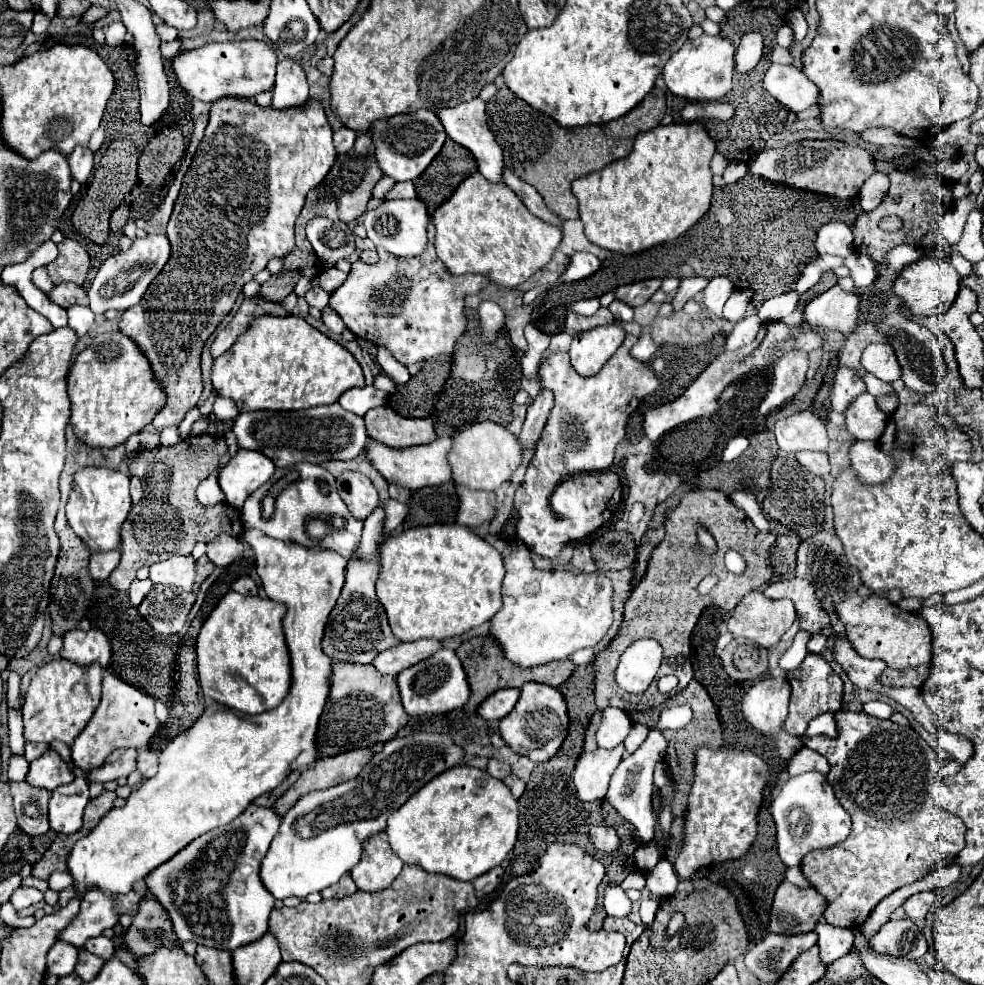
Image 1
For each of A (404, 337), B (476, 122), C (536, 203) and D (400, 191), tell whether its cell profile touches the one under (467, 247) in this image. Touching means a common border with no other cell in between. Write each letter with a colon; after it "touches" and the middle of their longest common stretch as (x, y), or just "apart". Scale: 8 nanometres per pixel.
A: touches (445, 264)
B: touches (489, 180)
C: touches (527, 207)
D: apart

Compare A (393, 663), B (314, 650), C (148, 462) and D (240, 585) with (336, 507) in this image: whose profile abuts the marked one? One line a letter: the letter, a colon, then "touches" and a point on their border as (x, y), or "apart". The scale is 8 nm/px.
A: apart
B: touches (296, 544)
C: touches (240, 520)
D: apart

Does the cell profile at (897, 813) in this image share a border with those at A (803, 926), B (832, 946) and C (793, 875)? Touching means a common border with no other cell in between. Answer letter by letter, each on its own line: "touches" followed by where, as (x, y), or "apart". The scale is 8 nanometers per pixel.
A: touches (822, 896)
B: touches (840, 925)
C: touches (805, 876)

